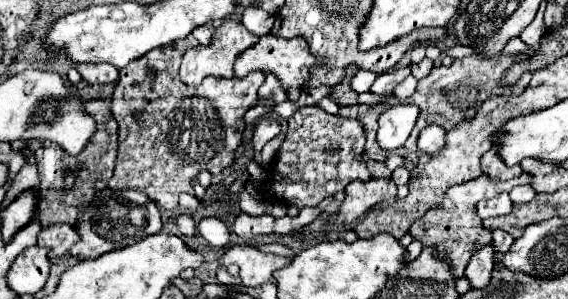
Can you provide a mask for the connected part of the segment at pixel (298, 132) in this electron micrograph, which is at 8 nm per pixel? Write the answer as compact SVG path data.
M319 106L297 108L287 120L287 138L281 144L269 176L261 182L259 192L269 200L305 208L319 206L325 198L343 192L353 180L369 180L371 174L363 162L366 136L357 120L331 116Z

